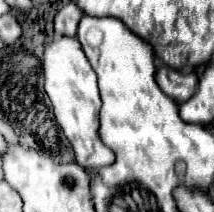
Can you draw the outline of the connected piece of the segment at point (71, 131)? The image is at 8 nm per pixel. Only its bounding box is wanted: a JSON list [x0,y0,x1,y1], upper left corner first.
[42,36,114,170]

